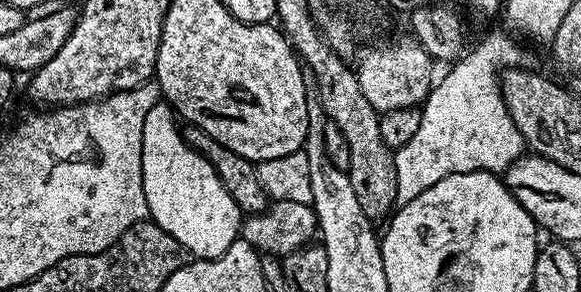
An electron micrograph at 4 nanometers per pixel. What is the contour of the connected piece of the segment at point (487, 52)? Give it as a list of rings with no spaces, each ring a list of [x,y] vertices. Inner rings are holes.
[[[488,35],[476,48],[469,50],[451,68],[449,75],[439,76],[438,82],[428,93],[428,98],[422,104],[418,133],[406,141],[395,152],[396,172],[398,173],[398,189],[396,190],[397,204],[403,205],[414,201],[418,193],[426,193],[430,185],[438,185],[442,177],[450,177],[458,173],[471,171],[490,171],[503,173],[517,159],[525,154],[524,138],[518,133],[510,113],[506,109],[504,99],[500,95],[500,81],[498,72],[521,62],[520,51],[512,39],[504,35]]]

